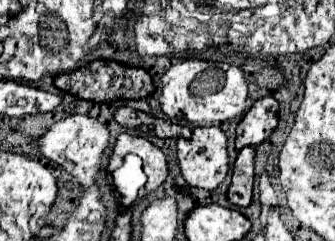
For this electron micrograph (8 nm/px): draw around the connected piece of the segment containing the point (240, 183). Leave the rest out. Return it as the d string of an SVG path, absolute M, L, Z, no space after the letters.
M242 148L232 174L232 184L228 188L228 198L236 206L248 206L252 202L252 186L254 186L254 148Z

